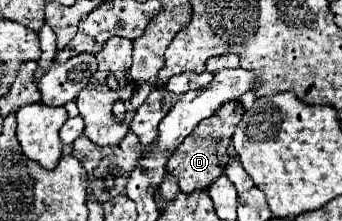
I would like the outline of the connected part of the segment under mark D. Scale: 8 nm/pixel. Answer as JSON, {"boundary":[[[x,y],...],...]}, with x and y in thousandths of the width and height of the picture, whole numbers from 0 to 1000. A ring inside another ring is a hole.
{"boundary":[[[690,452],[661,462],[655,480],[643,480],[643,498],[632,498],[632,516],[620,516],[614,534],[585,552],[573,570],[573,588],[561,588],[561,606],[550,606],[515,679],[497,688],[485,769],[520,814],[520,842],[532,869],[556,878],[567,860],[602,860],[620,824],[632,824],[632,805],[643,805],[655,787],[661,751],[678,724],[678,706],[667,697],[667,661],[678,643],[678,606],[696,570],[708,516],[713,516],[713,498],[708,498],[708,480],[696,480]]]}

